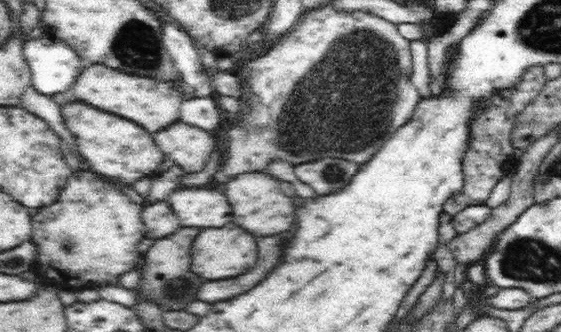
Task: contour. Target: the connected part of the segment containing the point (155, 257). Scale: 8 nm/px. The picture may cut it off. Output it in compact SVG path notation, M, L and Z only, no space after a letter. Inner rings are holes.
M182 227L177 234L155 239L147 252L140 254L139 260L132 266L138 274L136 285L131 288L137 303L153 304L165 313L185 312L189 306L199 302L199 294L207 280L191 270L191 244L197 234L199 232L193 228Z

